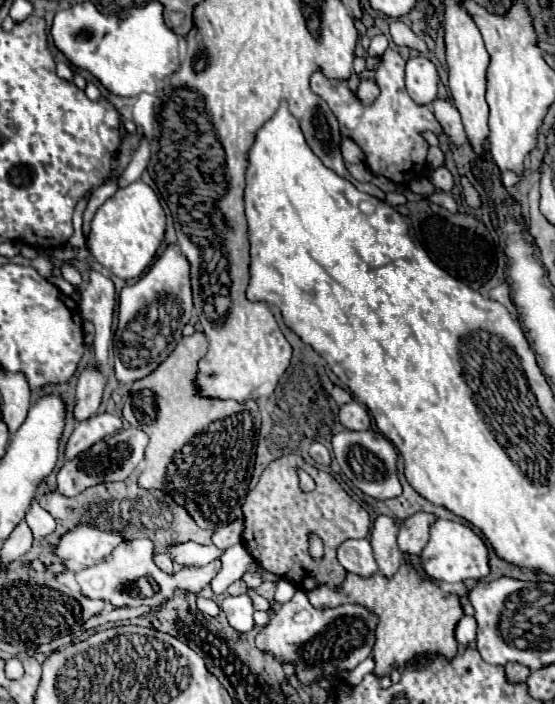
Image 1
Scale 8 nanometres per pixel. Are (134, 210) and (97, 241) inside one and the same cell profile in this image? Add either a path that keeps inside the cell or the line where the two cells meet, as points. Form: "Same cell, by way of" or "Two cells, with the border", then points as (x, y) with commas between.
Same cell, by way of (117, 232)

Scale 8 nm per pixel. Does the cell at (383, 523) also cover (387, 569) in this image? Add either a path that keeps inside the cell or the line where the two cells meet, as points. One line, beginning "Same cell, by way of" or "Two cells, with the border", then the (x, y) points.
Same cell, by way of (378, 546)

